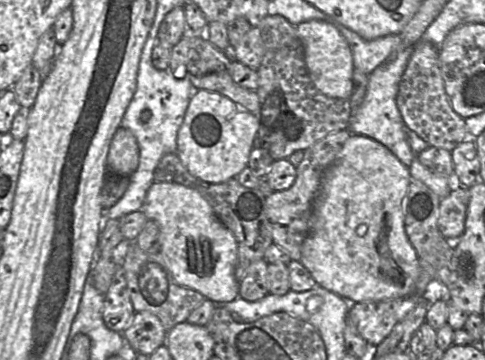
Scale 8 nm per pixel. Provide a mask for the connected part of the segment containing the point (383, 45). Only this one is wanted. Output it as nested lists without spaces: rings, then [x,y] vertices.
[[[338,22],[335,23],[335,27],[350,46],[354,71],[369,76],[369,85],[367,85],[365,97],[353,111],[348,130],[351,134],[366,136],[380,142],[409,168],[415,154],[408,143],[407,127],[397,107],[396,96],[413,46],[404,48],[399,34],[365,40]]]

